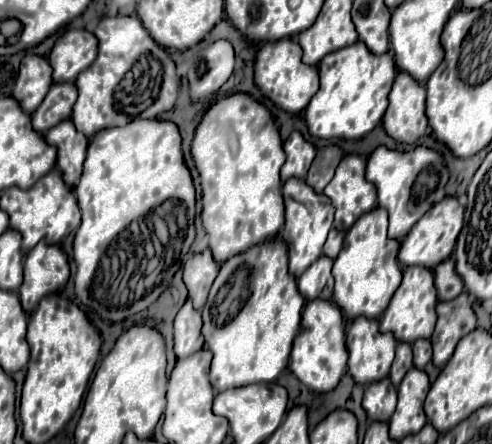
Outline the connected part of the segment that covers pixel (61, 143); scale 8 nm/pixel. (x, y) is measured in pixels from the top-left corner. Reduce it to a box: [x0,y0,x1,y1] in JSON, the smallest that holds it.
[44,119,88,187]

